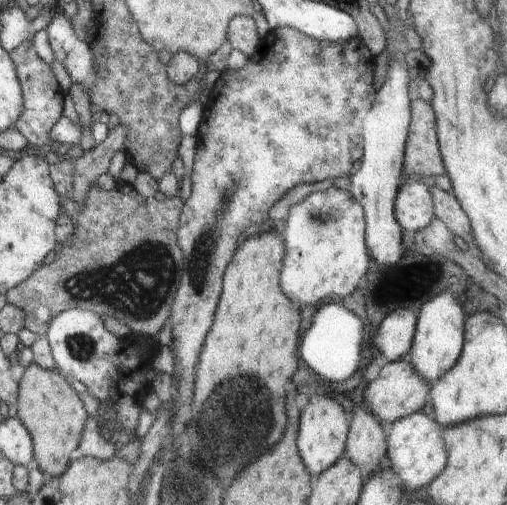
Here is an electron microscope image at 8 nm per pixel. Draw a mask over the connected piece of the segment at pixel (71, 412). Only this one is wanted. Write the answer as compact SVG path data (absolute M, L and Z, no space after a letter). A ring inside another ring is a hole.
M32 362L25 368L19 381L17 397L17 418L33 434L34 459L36 467L46 478L58 477L66 473L70 453L81 445L80 435L85 429L86 411L78 393L57 371L42 369Z

